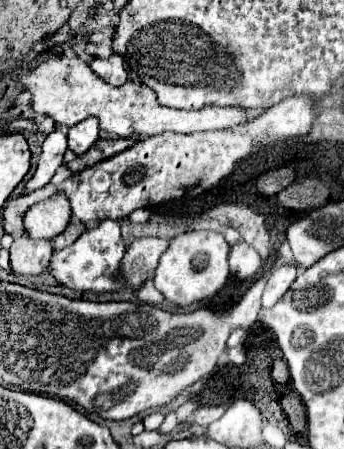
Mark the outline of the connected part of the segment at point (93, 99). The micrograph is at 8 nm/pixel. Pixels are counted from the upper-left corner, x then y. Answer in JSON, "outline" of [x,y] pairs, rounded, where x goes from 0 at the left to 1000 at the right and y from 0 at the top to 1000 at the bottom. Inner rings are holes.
{"outline":[[[157,125],[128,134],[110,151],[70,165],[58,187],[93,205],[93,236],[116,254],[145,254],[169,281],[215,281],[262,258],[291,267],[291,290],[326,307],[378,307],[378,303],[453,303],[471,294],[523,294],[552,298],[576,290],[634,290],[674,285],[715,267],[703,241],[587,241],[587,245],[512,245],[477,232],[459,232],[448,205],[413,187],[372,178],[366,187],[331,196],[308,187],[291,169],[262,160],[262,147],[227,125]]]}

